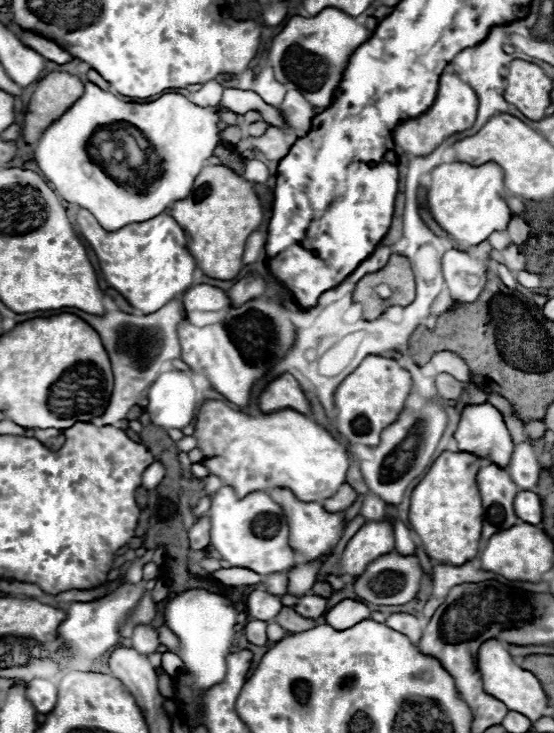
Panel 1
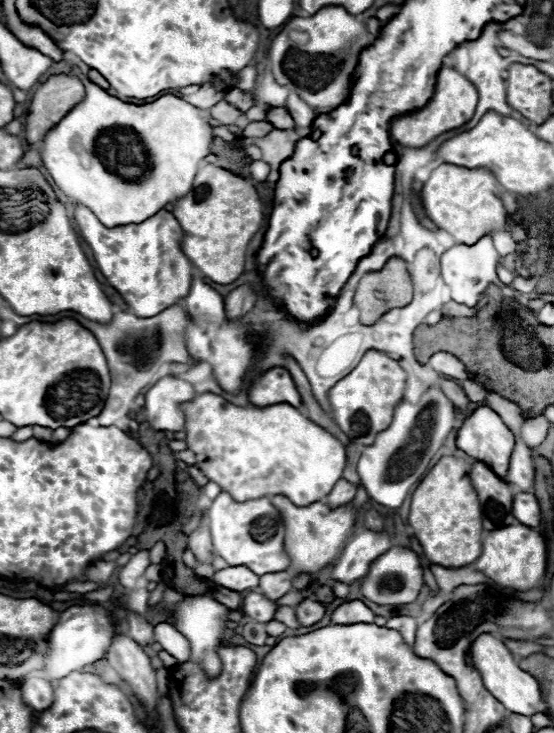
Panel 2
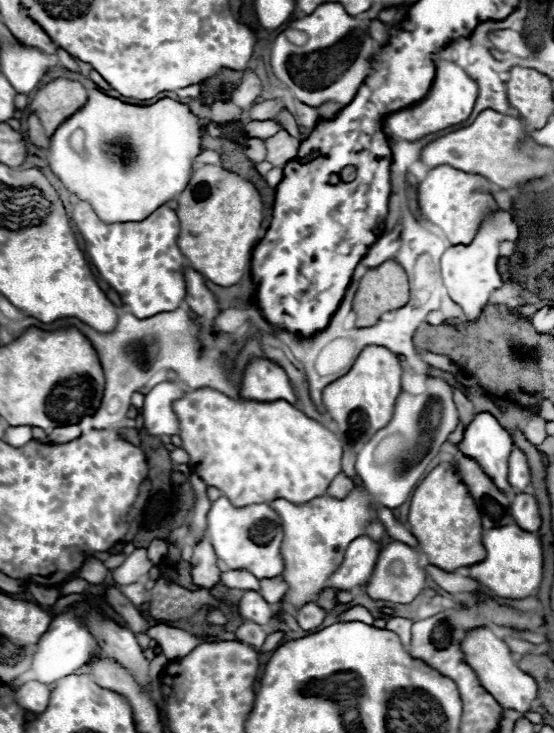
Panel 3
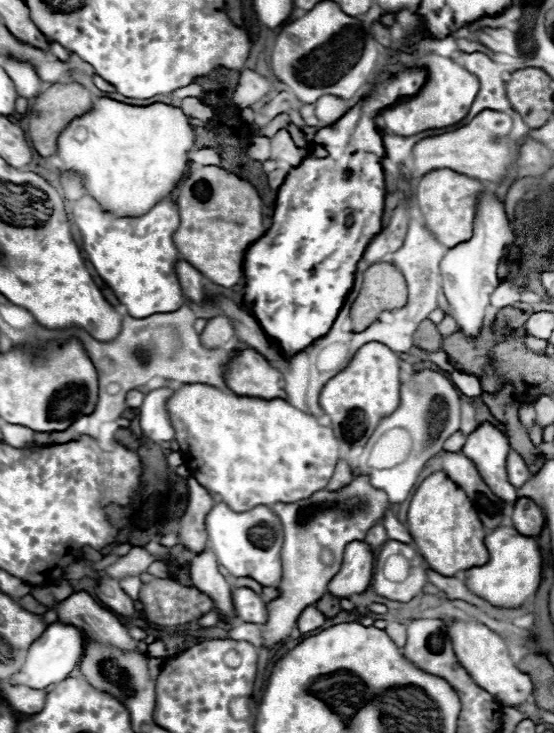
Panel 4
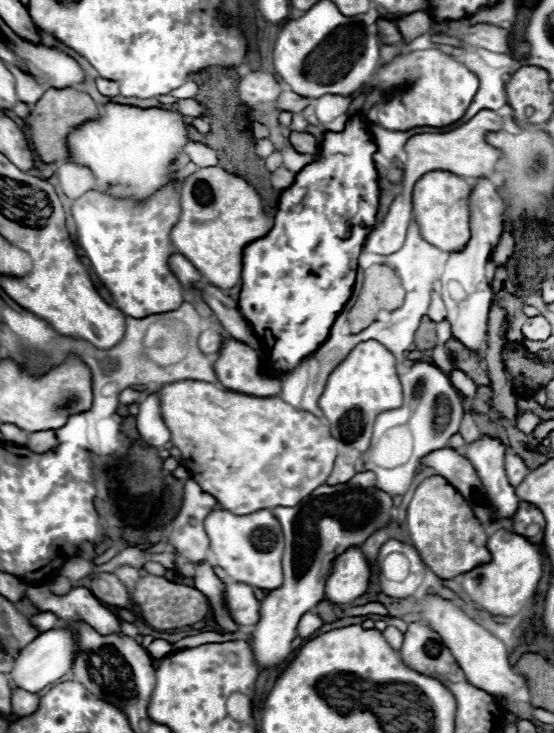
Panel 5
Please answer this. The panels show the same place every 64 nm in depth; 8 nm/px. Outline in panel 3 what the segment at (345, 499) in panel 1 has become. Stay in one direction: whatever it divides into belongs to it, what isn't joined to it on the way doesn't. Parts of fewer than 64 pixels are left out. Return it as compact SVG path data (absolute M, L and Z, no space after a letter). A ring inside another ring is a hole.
M340 472L334 480L332 480L332 484L330 484L330 488L328 488L328 496L334 496L334 498L344 498L350 490L354 488L354 482L344 474L344 472Z

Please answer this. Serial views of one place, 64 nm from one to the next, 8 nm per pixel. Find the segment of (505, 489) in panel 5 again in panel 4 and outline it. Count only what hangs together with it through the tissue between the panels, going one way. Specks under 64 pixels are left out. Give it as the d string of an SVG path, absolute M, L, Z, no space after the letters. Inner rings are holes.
M482 424L466 438L462 448L464 456L474 460L482 480L490 484L490 490L504 502L514 504L518 500L516 488L508 482L506 474L506 456L510 452L508 438L490 424Z

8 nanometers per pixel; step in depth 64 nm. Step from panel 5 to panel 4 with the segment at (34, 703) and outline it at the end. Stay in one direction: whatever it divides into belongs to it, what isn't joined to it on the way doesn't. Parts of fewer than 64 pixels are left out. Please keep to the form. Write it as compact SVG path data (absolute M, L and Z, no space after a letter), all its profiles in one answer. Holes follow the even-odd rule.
M6 686L8 702L14 706L16 712L22 714L36 714L44 708L46 690L32 690L26 686Z

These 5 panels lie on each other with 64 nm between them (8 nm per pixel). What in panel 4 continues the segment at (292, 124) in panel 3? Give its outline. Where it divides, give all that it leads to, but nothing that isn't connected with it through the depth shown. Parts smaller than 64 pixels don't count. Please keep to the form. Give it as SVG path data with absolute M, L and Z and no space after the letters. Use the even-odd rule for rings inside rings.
M290 124L290 126L288 126L288 132L290 132L290 136L292 136L292 140L294 140L294 144L296 144L298 148L308 148L310 140L306 140L306 134L304 134L300 128L296 128L294 124Z

